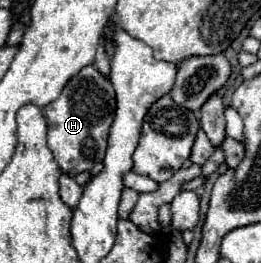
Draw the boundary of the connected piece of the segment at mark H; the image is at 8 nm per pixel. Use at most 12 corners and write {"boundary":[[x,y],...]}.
{"boundary":[[93,65],[43,107],[61,171],[101,163],[115,93]]}

